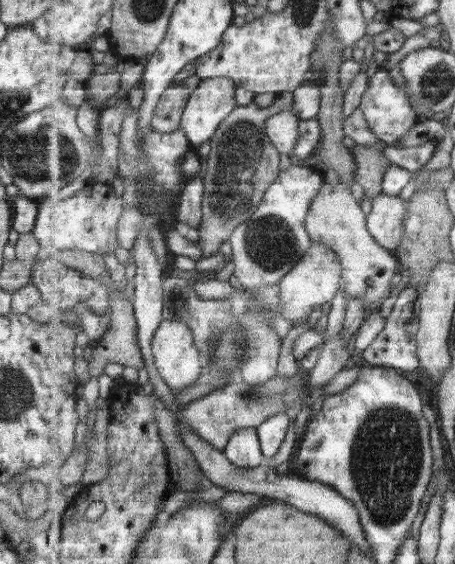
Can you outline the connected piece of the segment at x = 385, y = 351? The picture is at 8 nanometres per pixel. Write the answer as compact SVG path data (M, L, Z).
M414 286L405 287L400 293L394 308L390 313L388 325L385 331L377 337L375 343L369 349L364 350L363 357L373 366L396 366L401 371L415 371L422 367L421 356L419 353L418 333L422 328L420 302L421 291Z

